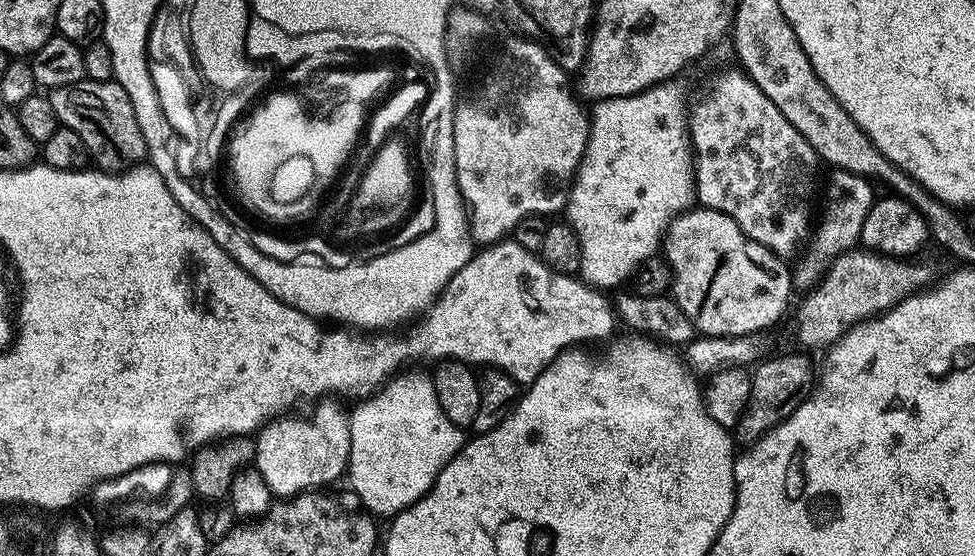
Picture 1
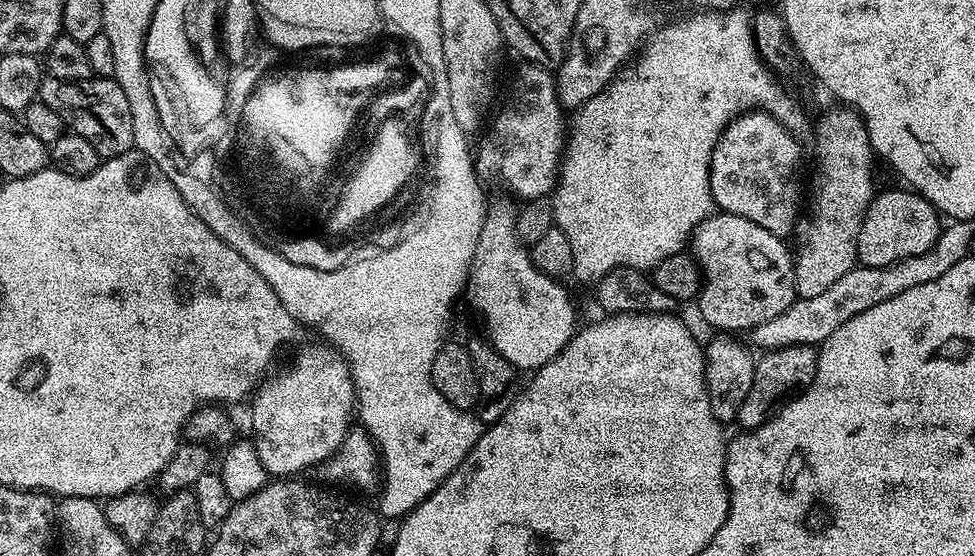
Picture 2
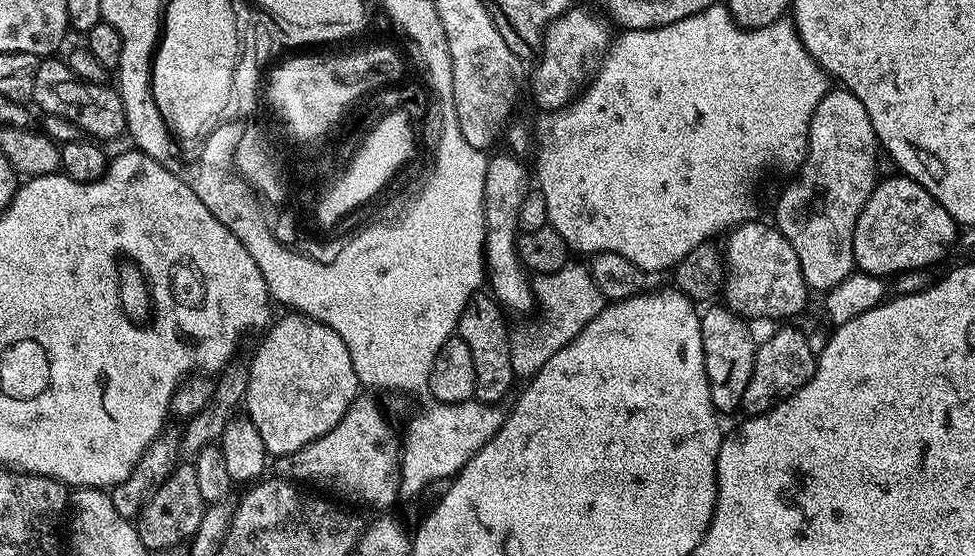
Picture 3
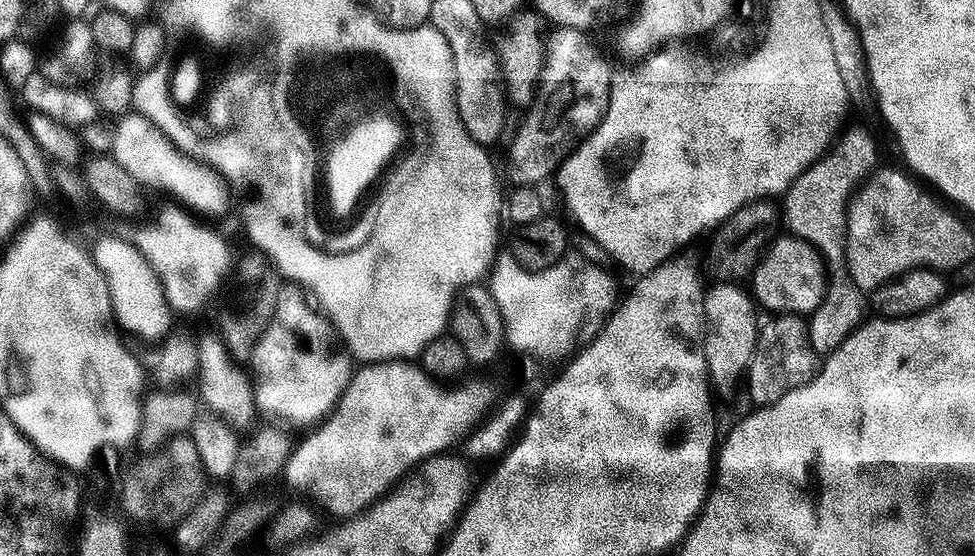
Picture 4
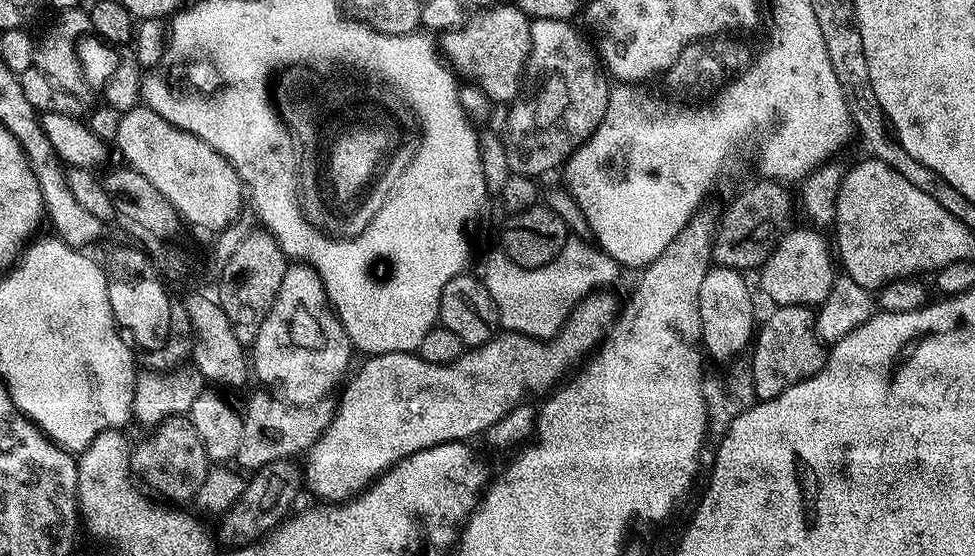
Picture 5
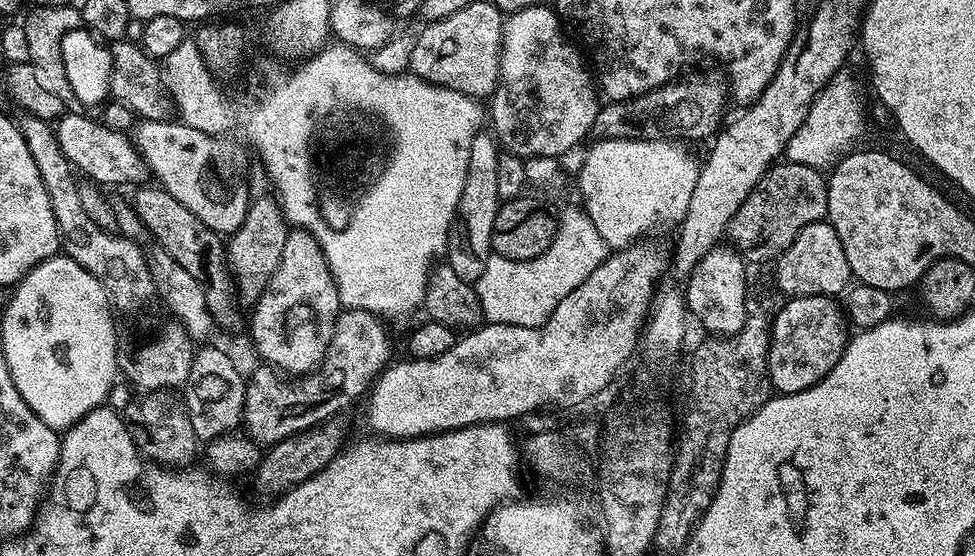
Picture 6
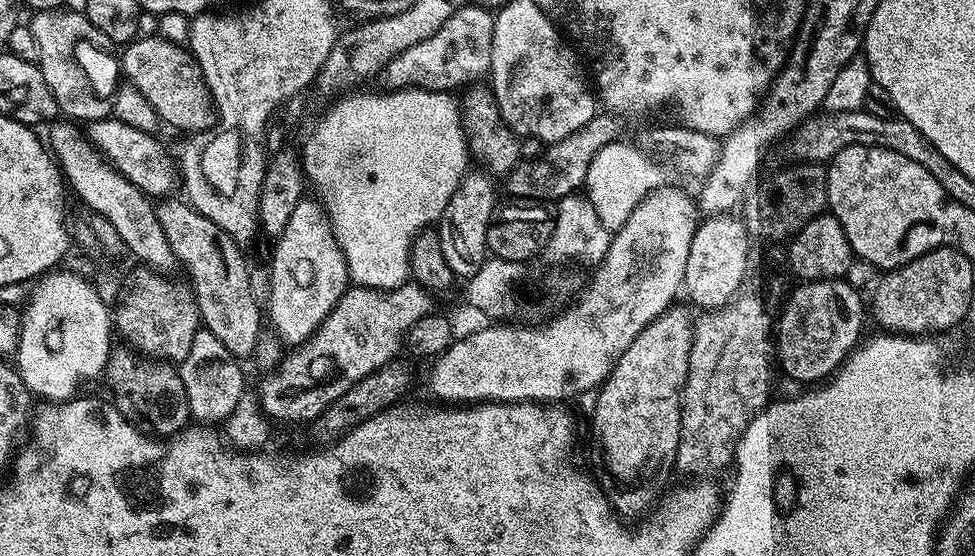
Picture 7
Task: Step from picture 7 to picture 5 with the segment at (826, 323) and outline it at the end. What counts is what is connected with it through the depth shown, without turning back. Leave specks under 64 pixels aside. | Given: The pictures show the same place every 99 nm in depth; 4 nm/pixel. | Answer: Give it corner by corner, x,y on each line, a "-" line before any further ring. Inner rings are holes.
781,304
771,309
773,312
764,320
764,325
759,325
754,336
752,352
752,384
756,387
757,401
772,400
782,394
790,386
810,379
824,368
826,359
826,345
816,333
816,312
807,304

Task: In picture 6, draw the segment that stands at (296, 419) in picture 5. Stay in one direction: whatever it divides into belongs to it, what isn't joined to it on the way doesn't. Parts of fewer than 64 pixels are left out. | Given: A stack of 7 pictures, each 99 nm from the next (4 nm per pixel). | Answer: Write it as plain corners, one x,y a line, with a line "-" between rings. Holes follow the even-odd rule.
349,308
341,311
336,319
328,353
314,371
305,372
299,378
274,374
268,366
254,369
252,376
250,372
244,385
242,421
247,435
261,446
271,446
278,440
323,424
331,416
343,413
351,400
360,395
361,399
369,391
372,381
393,359
392,340
384,324
385,321
374,312

